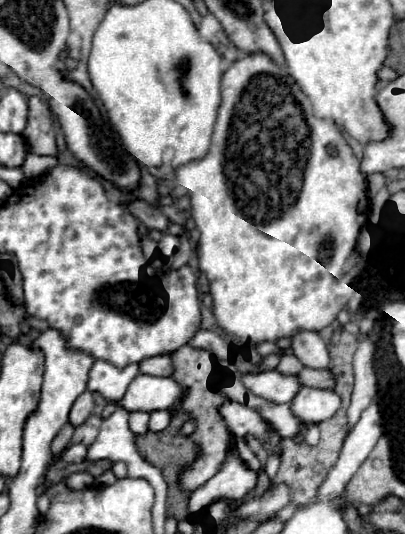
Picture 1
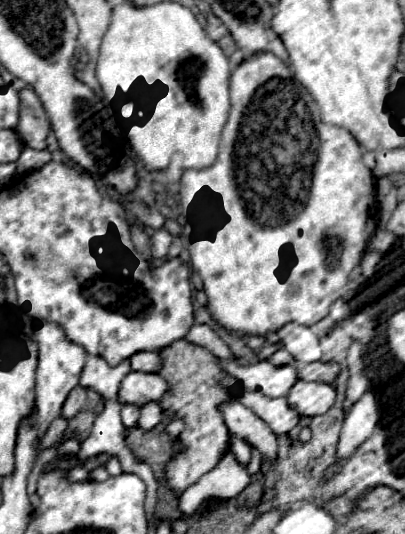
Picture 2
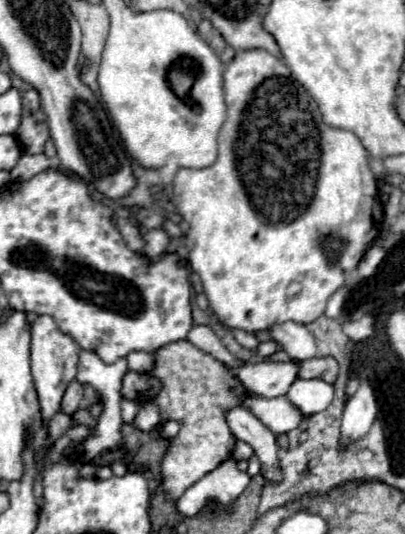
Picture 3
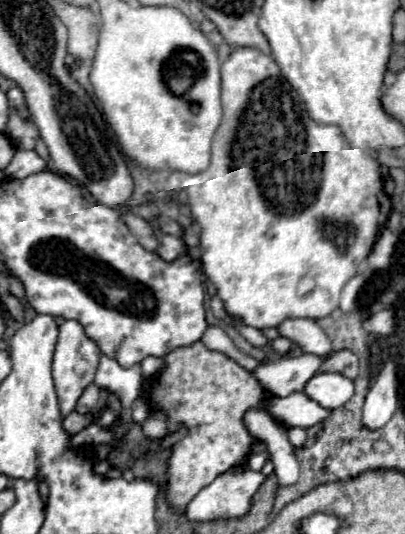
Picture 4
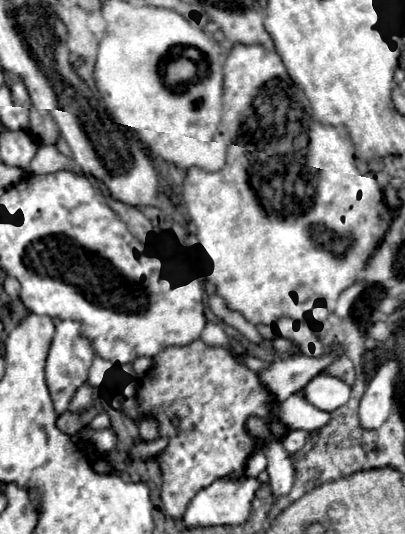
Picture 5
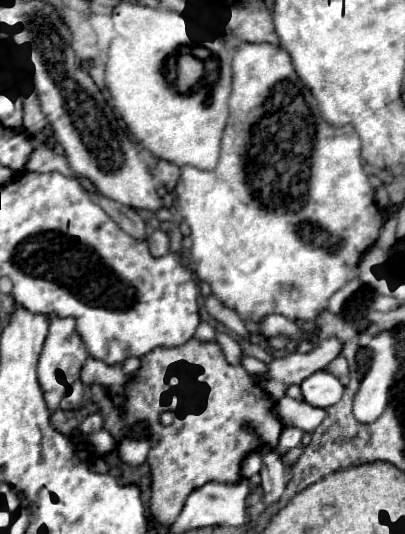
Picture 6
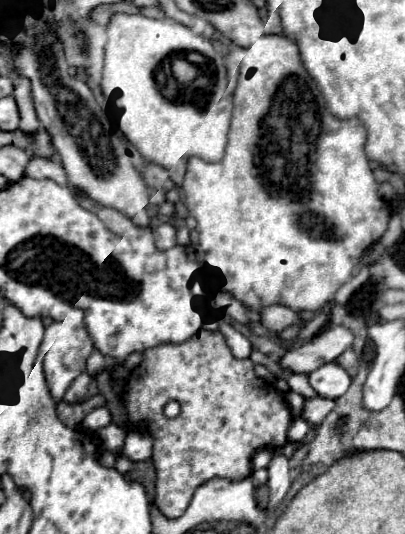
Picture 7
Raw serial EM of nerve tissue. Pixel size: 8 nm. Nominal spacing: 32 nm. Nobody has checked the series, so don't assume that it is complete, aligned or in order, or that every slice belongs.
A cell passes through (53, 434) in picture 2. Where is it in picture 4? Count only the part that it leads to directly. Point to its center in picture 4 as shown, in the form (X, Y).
(75, 423)

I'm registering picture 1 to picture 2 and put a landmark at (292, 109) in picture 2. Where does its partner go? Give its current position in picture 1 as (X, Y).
(284, 104)

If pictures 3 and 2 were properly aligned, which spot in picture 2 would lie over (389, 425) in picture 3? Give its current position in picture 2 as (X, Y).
(393, 426)

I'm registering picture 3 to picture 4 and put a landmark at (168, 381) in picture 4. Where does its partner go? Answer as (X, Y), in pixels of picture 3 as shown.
(155, 379)

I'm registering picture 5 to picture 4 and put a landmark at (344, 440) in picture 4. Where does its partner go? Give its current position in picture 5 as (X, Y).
(338, 445)

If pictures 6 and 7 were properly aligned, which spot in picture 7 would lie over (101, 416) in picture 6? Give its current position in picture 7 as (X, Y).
(107, 409)

